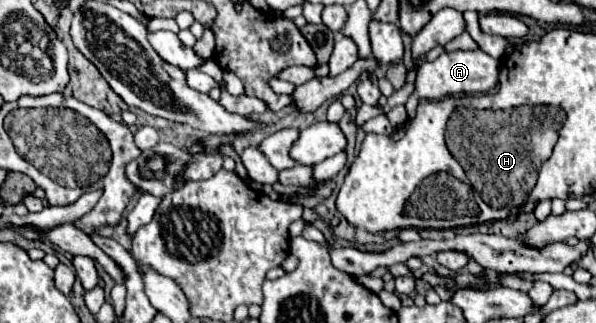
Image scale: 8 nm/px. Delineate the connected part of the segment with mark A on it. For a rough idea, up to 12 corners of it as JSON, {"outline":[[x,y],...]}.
{"outline":[[483,50],[423,62],[415,94],[439,100],[489,92],[499,60]]}

